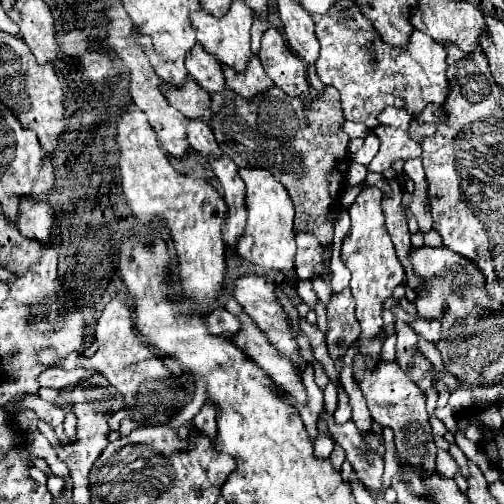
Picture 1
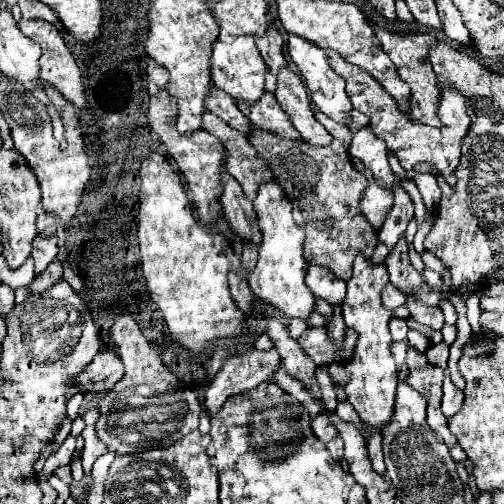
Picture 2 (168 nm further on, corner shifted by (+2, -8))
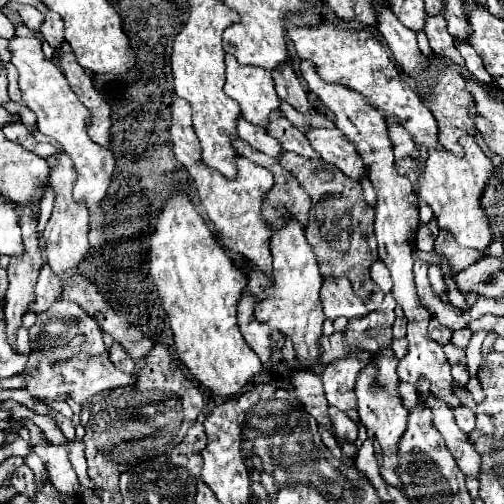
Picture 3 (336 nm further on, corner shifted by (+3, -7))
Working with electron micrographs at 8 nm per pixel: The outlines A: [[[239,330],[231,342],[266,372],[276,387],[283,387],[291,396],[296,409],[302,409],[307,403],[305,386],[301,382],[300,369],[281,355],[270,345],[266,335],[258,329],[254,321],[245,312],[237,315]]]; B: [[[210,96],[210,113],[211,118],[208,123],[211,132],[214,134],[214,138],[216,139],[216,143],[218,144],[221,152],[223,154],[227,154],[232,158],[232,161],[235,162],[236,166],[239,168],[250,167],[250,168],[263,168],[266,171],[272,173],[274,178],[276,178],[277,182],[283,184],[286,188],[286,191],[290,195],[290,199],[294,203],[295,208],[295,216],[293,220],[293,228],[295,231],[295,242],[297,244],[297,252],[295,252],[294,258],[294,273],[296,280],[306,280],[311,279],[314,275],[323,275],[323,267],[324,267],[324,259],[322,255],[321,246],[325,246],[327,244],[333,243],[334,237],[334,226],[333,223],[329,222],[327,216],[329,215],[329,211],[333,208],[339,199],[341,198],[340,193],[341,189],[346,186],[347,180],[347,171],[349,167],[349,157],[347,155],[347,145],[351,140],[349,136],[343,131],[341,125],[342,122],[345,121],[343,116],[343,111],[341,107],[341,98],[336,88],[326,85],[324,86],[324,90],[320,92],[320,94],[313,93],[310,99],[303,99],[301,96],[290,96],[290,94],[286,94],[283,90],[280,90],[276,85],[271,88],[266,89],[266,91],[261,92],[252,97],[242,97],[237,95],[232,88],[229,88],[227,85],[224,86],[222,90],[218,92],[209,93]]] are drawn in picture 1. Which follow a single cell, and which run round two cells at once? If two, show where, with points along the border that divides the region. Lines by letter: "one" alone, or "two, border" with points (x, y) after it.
A: one
B: two, border (295, 231), (311, 231), (321, 245)

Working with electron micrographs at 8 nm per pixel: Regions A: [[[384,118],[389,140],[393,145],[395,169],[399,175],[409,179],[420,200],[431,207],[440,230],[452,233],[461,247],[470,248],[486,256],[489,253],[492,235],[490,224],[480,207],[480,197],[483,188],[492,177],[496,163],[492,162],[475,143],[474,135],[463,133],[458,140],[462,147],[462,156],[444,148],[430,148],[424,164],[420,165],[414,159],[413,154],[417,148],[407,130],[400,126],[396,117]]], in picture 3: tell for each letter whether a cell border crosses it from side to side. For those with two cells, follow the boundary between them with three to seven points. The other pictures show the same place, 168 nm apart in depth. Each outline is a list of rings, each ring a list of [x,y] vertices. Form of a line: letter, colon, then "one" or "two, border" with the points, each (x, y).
A: one

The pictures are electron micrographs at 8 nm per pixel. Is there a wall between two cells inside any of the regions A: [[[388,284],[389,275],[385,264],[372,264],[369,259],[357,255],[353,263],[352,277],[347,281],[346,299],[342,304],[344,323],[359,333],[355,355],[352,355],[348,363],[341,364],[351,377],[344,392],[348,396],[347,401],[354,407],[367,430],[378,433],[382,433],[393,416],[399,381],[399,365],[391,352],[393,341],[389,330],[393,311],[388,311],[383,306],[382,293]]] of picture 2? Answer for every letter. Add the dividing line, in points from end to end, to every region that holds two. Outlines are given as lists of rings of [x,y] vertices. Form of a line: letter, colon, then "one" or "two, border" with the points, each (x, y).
A: one

